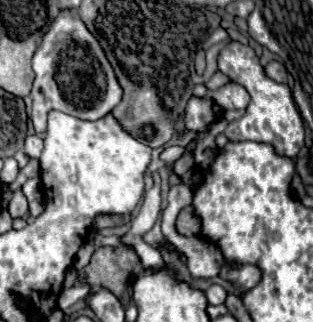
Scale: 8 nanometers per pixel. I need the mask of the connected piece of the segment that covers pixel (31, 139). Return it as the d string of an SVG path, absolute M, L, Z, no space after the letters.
M34 134L34 136L28 136L28 138L26 138L24 152L26 152L30 158L40 158L42 148L44 148L44 142L42 142L42 138L40 138L38 134Z

